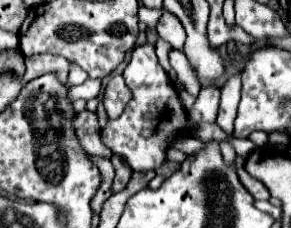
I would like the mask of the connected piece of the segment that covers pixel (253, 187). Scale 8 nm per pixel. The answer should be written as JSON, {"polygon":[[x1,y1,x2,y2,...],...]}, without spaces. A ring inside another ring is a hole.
{"polygon":[[242,165,236,167,236,173,238,173,238,177,240,177,240,183,248,189,248,193,250,193,254,199,268,199,268,197,270,197,268,189,266,189,260,181,256,181,254,177,250,177,250,175,244,171]]}

